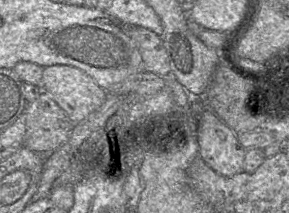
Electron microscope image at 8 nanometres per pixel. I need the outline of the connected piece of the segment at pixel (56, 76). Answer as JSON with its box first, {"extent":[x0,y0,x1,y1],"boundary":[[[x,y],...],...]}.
{"extent":[41,64,108,124],"boundary":[[[61,64],[44,67],[41,89],[53,98],[74,124],[100,108],[108,96],[108,92],[84,71]]]}

